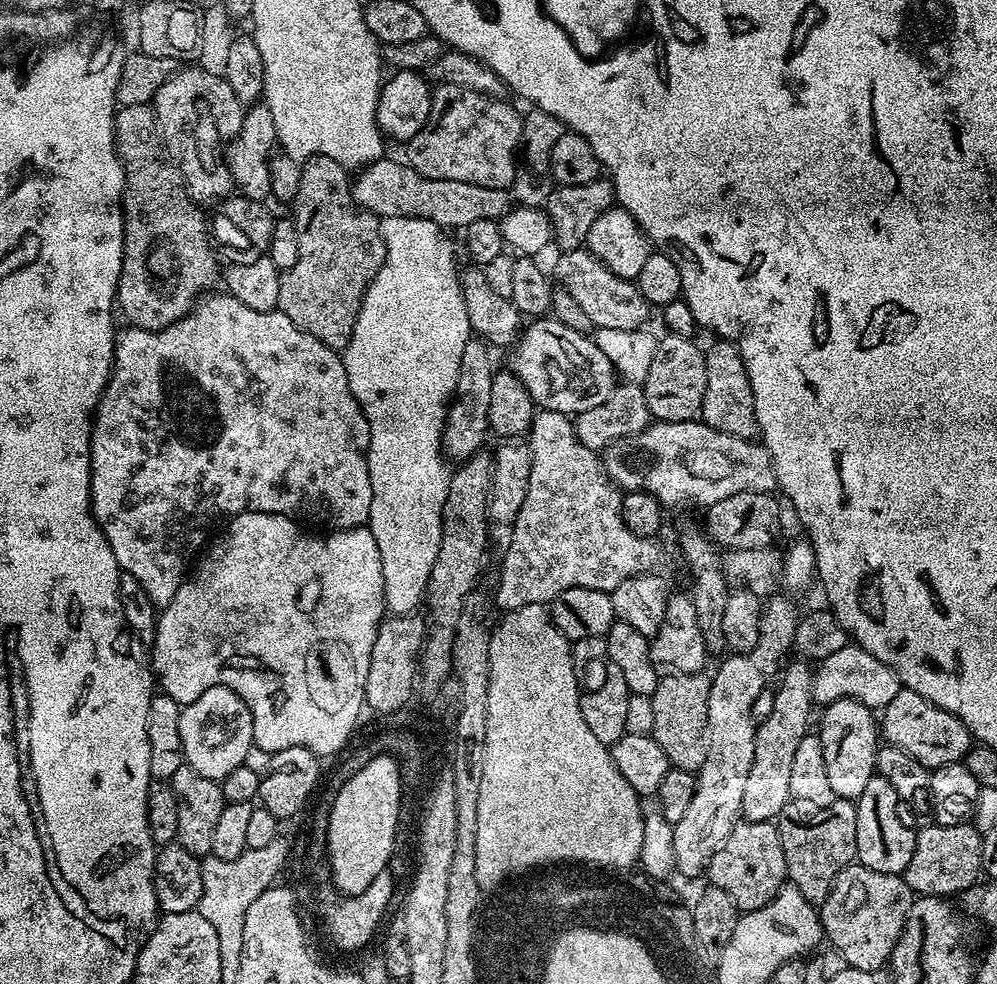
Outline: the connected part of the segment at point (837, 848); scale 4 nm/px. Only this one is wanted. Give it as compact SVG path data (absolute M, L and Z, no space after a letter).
M837 798L832 804L825 820L816 820L813 824L799 824L796 820L779 821L782 854L786 854L786 870L791 887L796 888L813 906L824 903L832 883L838 878L840 871L856 860L856 806L853 801Z

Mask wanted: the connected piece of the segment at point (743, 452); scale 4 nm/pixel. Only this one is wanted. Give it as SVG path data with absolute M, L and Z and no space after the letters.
M699 419L669 424L649 423L640 432L623 436L621 440L615 440L603 449L602 463L609 480L616 485L617 489L624 492L645 492L653 496L662 506L672 503L696 503L707 506L714 502L722 502L722 498L730 498L739 492L771 493L777 487L772 458L763 443L722 434Z

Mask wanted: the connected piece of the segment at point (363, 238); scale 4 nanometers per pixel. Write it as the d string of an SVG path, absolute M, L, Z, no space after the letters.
M309 156L300 164L300 172L300 188L290 208L298 230L298 262L294 262L291 270L280 277L278 308L286 314L286 318L290 318L290 322L294 322L294 326L306 334L314 334L318 342L342 350L350 342L350 334L354 334L354 322L366 290L386 258L380 220L374 213L360 207L355 200L349 173L334 158Z

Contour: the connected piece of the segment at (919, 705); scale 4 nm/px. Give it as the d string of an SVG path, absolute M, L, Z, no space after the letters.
M901 686L893 700L884 705L882 715L878 720L878 728L883 739L898 750L906 750L910 758L918 758L918 762L922 762L922 766L929 770L961 763L968 749L973 747L972 733L957 716L934 706L934 702L922 698L922 694L909 688Z

